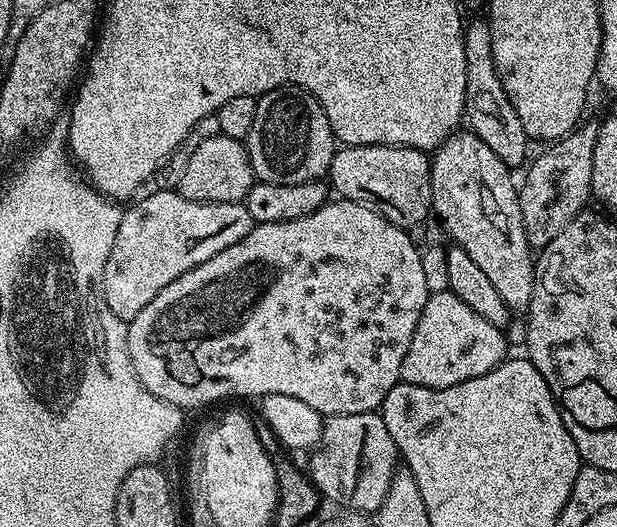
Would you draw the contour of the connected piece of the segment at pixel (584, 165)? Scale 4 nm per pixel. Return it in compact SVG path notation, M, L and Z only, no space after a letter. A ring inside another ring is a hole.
M589 120L583 121L563 138L547 145L543 149L546 151L534 163L531 161L525 167L526 179L523 182L521 179L518 199L524 220L524 232L531 247L541 248L548 245L556 236L556 232L560 232L560 228L568 224L568 220L587 209L592 198L590 181L597 132L598 126L594 122L592 124Z

